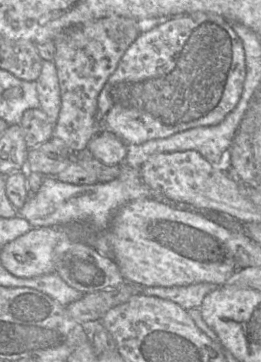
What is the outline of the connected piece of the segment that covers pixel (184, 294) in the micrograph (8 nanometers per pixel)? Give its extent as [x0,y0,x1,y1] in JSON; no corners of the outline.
[141,282,219,343]

